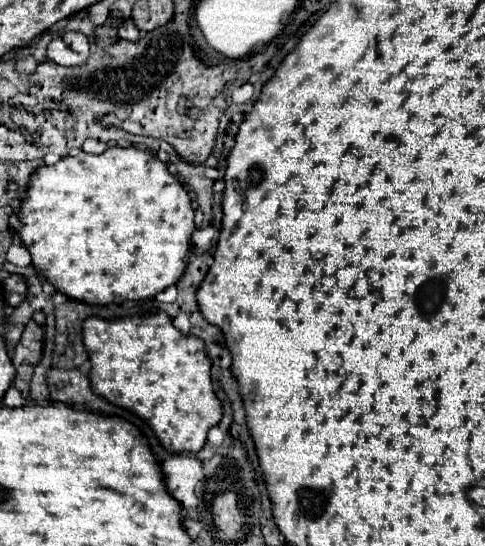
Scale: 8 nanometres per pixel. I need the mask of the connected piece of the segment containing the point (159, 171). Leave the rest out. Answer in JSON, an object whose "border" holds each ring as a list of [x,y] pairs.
{"border":[[[113,146],[99,156],[81,152],[79,156],[65,156],[53,166],[37,168],[29,180],[27,198],[17,212],[21,222],[17,232],[33,258],[35,270],[39,270],[57,292],[85,304],[107,306],[125,300],[153,298],[181,278],[195,230],[193,214],[189,194],[177,178],[169,174],[167,164],[133,146]]]}

